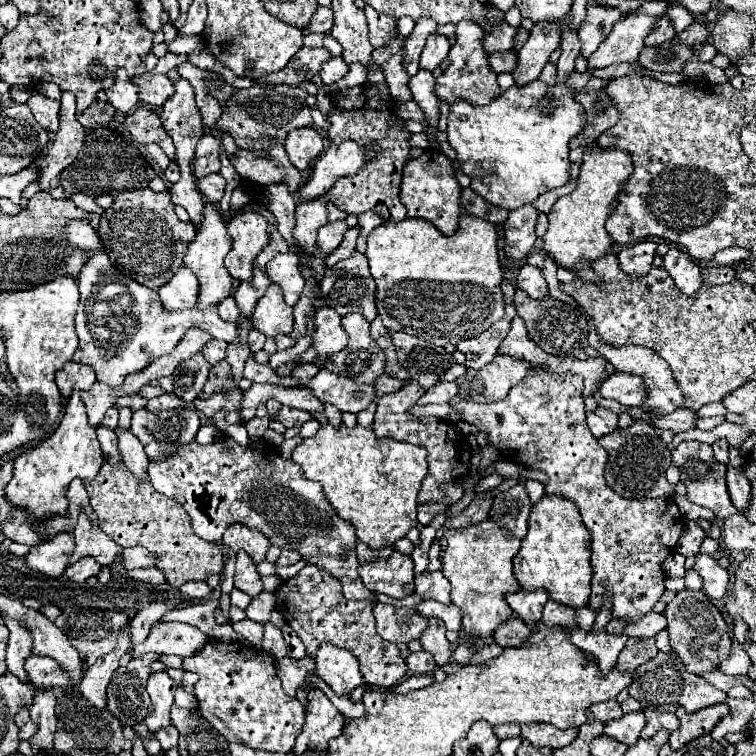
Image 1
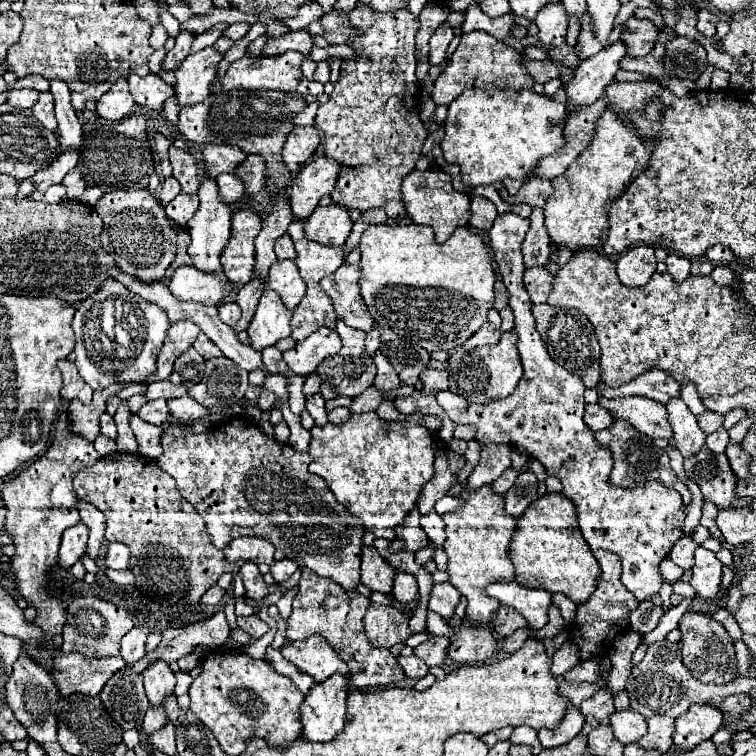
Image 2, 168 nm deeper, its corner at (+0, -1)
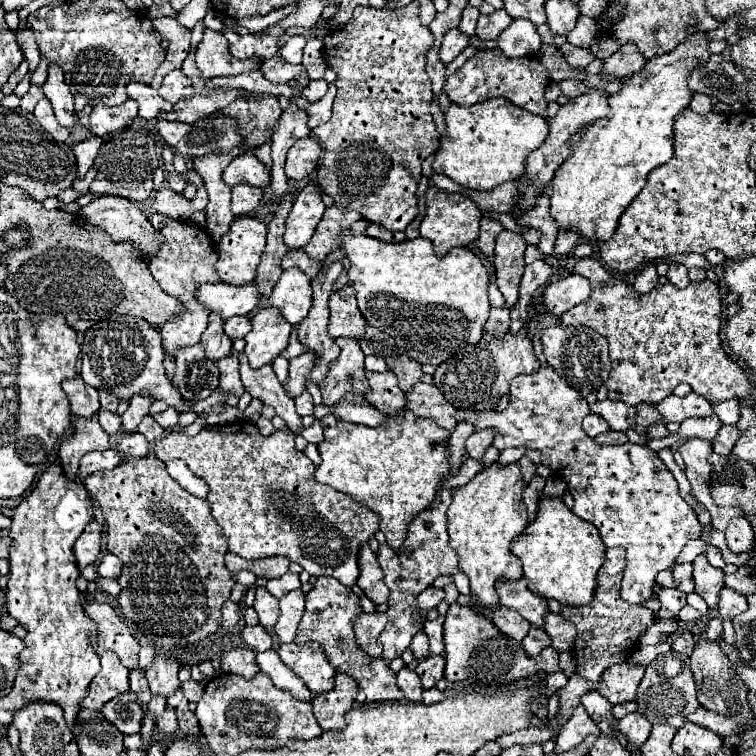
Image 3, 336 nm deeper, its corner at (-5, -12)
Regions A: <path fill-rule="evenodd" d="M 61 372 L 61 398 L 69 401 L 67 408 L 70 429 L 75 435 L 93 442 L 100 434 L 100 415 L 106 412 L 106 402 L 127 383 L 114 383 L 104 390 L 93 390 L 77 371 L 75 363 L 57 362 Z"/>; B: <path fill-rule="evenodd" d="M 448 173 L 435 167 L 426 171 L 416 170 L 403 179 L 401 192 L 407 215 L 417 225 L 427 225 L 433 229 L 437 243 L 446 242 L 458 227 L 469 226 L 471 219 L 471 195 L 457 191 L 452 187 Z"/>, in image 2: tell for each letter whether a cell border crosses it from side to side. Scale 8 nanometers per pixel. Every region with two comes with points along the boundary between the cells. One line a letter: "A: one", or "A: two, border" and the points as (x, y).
A: two, border (93, 390), (91, 400), (87, 404), (79, 399), (69, 401)
B: one

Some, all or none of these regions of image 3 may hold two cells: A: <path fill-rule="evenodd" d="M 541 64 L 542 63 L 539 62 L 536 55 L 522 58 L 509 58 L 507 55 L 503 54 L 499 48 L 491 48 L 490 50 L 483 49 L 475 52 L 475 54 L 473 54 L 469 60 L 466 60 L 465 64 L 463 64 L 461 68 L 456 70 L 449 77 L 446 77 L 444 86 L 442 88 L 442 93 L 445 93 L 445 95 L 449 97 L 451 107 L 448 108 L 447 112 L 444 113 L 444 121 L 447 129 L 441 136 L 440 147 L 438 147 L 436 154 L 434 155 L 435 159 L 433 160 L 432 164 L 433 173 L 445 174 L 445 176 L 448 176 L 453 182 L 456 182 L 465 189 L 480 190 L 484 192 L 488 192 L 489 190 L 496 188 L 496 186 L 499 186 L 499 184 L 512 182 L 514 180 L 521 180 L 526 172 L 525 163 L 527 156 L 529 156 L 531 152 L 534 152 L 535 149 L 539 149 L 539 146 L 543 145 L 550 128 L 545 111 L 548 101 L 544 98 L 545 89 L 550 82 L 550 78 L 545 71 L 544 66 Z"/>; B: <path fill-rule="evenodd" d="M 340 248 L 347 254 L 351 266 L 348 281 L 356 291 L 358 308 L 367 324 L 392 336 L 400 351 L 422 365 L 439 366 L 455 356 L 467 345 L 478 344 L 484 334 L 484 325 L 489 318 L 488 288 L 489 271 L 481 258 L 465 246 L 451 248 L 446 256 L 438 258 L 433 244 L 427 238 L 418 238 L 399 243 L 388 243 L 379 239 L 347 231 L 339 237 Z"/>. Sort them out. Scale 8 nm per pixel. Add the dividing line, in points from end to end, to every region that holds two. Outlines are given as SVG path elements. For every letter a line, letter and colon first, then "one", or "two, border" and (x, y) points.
A: two, border (451, 103), (468, 106), (490, 97), (502, 96), (532, 113), (545, 117)
B: one

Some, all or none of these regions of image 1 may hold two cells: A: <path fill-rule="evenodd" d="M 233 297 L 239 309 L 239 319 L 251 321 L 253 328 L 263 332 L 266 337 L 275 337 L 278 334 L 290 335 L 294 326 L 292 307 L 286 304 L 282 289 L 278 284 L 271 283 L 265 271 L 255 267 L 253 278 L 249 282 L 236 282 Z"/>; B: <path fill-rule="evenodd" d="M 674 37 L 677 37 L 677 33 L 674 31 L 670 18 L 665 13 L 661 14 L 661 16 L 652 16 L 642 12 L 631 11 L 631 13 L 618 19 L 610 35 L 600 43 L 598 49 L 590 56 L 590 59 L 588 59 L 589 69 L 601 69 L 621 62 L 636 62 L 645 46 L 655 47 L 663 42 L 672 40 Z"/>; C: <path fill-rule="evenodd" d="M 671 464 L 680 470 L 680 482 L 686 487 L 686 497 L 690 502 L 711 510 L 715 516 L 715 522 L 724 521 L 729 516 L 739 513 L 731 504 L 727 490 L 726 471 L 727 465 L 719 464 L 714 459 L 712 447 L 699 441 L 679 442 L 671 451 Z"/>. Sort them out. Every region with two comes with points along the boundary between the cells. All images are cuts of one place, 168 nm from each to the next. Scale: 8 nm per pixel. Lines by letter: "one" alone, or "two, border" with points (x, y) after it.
A: two, border (270, 282), (257, 300), (251, 321)
B: two, border (665, 16), (649, 30), (644, 38), (645, 45)
C: one

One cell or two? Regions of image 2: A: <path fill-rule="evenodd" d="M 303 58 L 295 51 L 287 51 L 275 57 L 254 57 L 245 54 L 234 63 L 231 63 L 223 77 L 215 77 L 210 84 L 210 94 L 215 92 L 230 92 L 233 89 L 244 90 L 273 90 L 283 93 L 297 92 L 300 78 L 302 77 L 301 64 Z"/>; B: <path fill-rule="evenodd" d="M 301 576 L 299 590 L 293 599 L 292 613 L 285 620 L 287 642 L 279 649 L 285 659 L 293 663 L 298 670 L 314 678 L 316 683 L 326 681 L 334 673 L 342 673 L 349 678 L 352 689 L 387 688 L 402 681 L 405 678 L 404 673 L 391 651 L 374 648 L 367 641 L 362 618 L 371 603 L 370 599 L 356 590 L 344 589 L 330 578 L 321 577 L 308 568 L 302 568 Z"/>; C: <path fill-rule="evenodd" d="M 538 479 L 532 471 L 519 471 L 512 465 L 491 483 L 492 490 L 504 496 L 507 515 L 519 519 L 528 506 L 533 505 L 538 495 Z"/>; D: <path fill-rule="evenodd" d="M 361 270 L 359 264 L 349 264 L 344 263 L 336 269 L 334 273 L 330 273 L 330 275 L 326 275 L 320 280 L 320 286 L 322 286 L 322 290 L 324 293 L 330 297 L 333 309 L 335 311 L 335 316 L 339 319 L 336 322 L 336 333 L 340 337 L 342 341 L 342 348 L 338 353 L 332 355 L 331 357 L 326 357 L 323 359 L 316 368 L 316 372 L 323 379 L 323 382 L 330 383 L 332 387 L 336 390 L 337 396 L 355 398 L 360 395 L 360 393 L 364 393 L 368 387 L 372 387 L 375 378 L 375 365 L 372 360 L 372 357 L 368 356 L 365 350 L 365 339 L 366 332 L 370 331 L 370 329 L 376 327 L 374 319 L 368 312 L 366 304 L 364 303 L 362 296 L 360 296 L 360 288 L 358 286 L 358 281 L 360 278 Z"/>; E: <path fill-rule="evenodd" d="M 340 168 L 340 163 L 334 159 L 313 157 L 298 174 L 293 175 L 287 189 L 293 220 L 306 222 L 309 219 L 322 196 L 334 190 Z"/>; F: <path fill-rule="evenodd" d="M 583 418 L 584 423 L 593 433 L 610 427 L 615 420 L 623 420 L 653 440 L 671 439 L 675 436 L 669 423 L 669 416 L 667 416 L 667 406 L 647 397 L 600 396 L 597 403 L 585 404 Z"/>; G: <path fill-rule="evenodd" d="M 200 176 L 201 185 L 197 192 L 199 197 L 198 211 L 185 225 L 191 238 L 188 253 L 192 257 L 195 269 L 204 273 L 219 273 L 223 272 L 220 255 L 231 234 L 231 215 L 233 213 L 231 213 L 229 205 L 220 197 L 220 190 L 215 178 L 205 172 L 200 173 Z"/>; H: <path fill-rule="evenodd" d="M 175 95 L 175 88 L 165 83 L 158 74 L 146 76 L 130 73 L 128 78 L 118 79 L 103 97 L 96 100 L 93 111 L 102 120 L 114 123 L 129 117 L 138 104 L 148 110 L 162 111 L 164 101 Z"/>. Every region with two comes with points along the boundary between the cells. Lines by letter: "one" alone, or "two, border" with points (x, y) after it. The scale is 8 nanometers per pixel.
A: one
B: two, border (287, 640), (302, 640), (311, 634), (320, 634), (345, 662), (350, 671), (350, 677)
C: two, border (521, 471), (513, 483), (504, 495)
D: two, border (339, 320), (343, 320), (352, 328), (358, 328), (365, 332)
E: one
F: two, border (597, 403), (608, 411), (614, 420)
G: one
H: two, border (127, 78), (129, 93), (136, 103)

